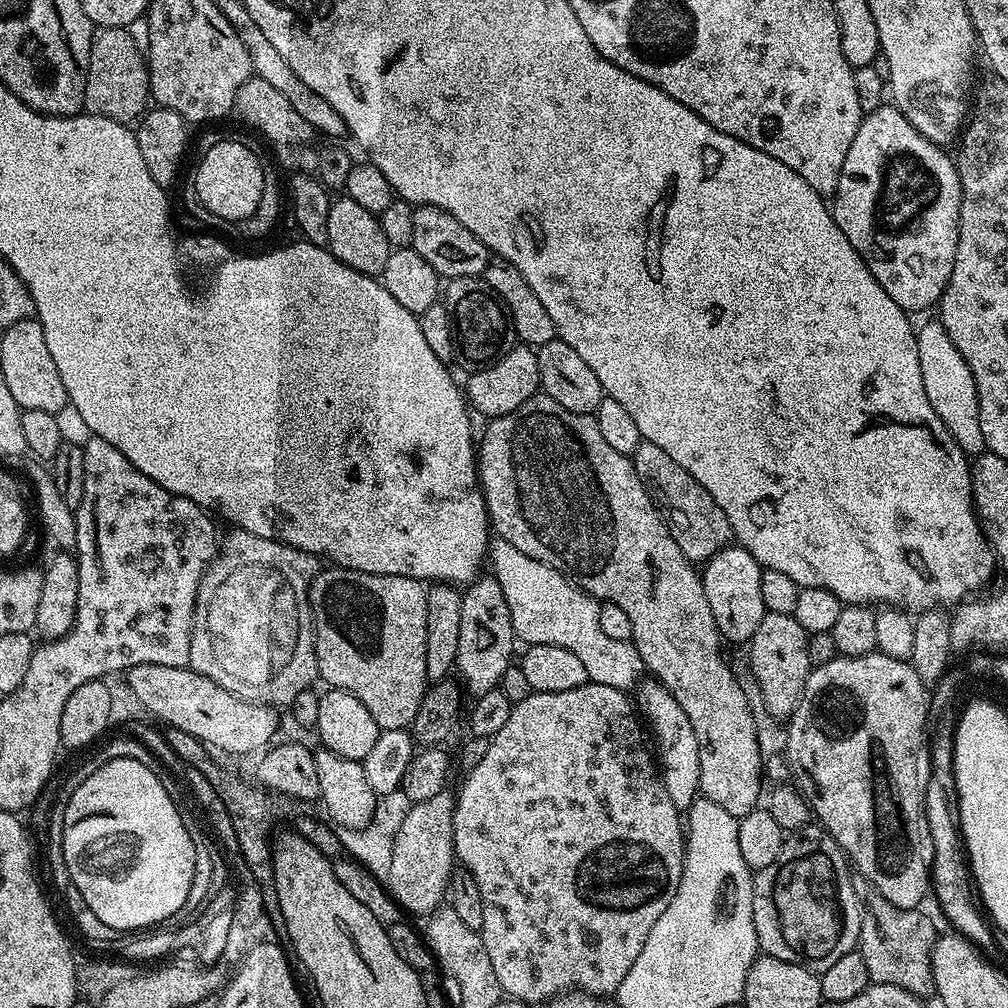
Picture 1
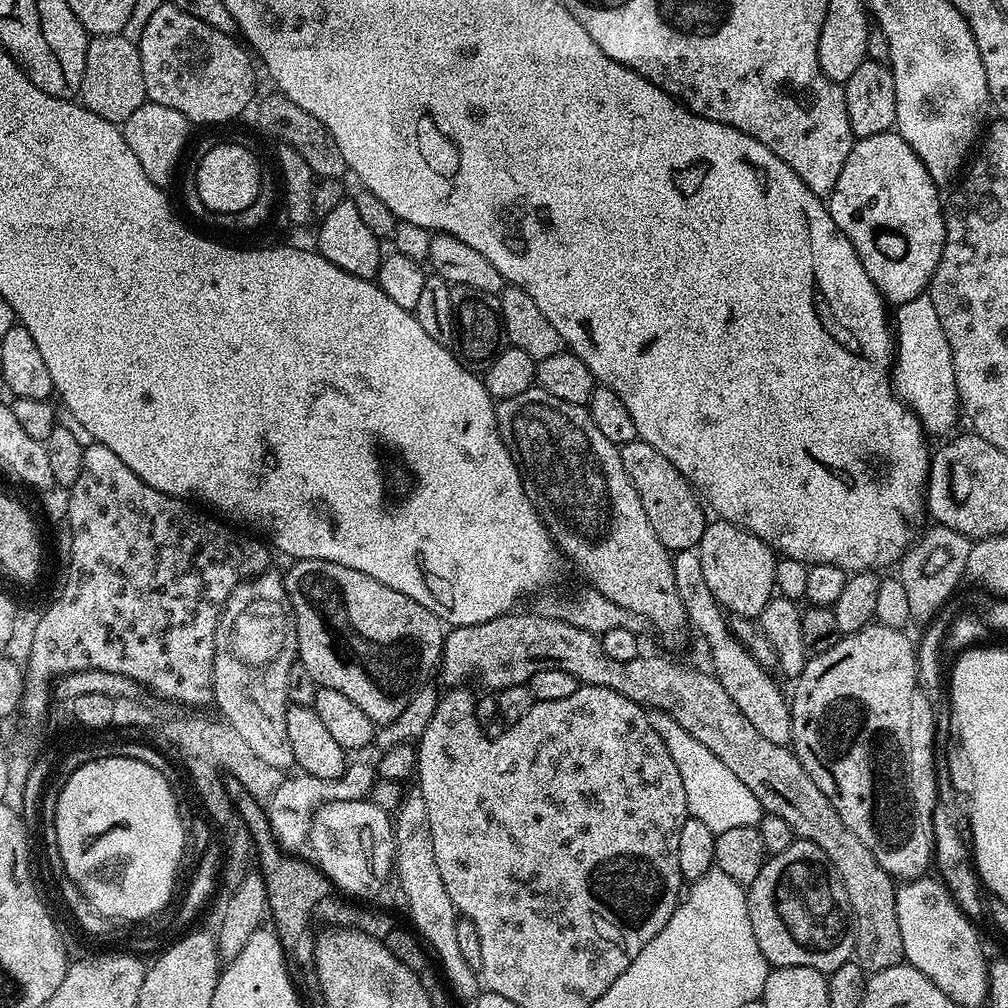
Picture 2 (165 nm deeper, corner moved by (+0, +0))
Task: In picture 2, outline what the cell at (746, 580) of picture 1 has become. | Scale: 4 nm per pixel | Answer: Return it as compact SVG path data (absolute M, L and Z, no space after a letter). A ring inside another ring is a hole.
M716 518L713 521L713 524L711 521L705 527L698 545L706 583L725 613L733 612L731 615L736 618L758 618L766 602L770 602L776 592L774 570L778 559L777 553L773 552L766 542L762 542L762 538L758 538L748 529L739 528L737 524L732 524L729 520Z

